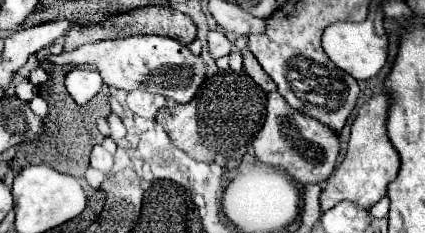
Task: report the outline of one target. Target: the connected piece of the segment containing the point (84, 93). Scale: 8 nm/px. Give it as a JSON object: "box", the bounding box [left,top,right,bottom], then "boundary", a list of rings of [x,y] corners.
{"box":[65,68,103,104],"boundary":[[[75,68],[65,78],[67,92],[77,104],[87,104],[103,86],[103,80],[95,68]]]}

